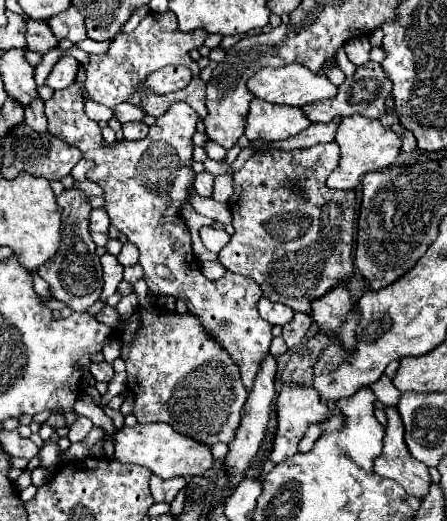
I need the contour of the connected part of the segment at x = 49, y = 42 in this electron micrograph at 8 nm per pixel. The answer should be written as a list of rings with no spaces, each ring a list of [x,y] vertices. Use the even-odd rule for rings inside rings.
[[[27,19],[27,49],[37,51],[41,55],[45,55],[47,51],[51,51],[57,45],[57,39],[53,37],[51,29],[47,27],[45,21],[37,21],[37,19]]]

